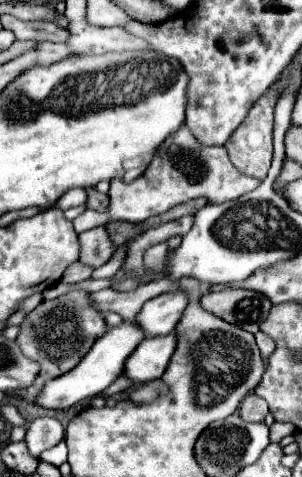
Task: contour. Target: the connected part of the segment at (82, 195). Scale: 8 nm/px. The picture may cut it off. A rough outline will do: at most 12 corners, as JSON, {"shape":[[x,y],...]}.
{"shape":[[72,188],[54,206],[60,210],[86,204],[86,192]]}

